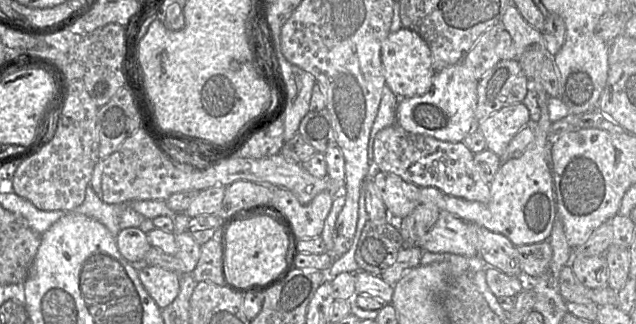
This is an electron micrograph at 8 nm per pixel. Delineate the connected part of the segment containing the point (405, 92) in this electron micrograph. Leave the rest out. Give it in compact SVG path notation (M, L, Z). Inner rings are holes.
M400 28L389 33L381 48L381 60L386 85L399 99L418 96L429 90L436 71L428 45L416 32Z

